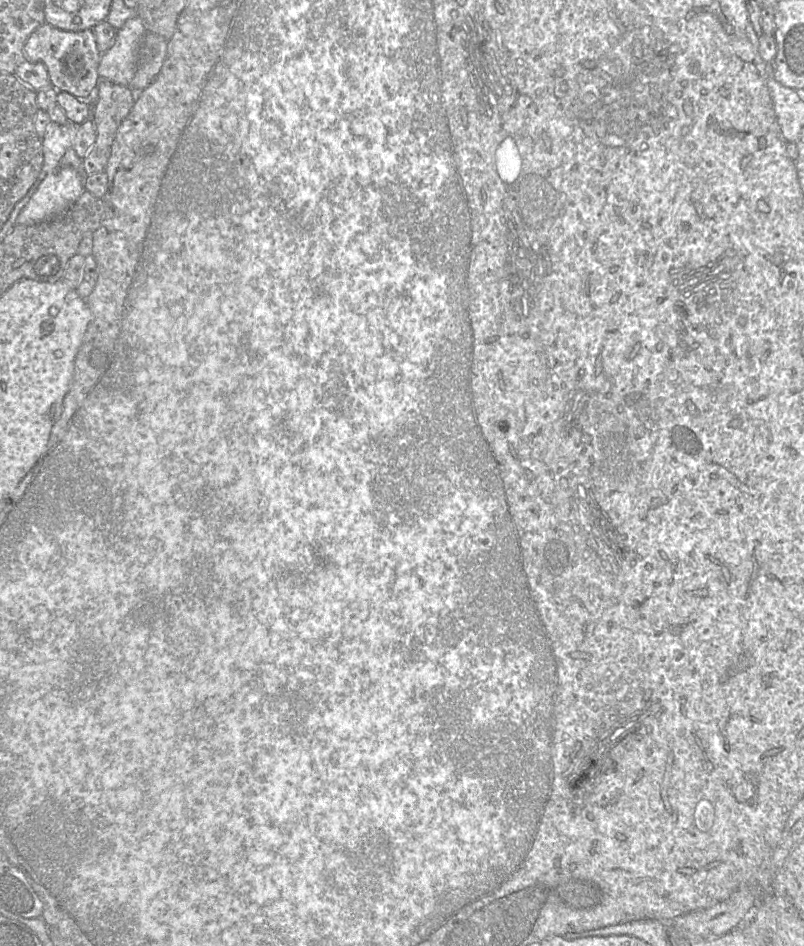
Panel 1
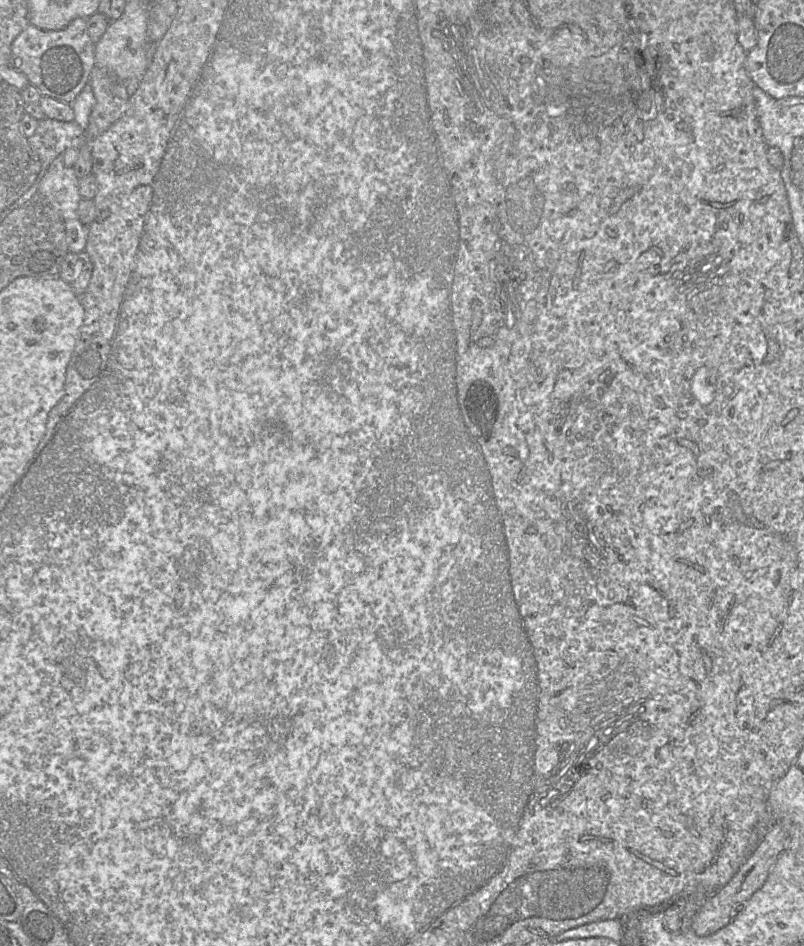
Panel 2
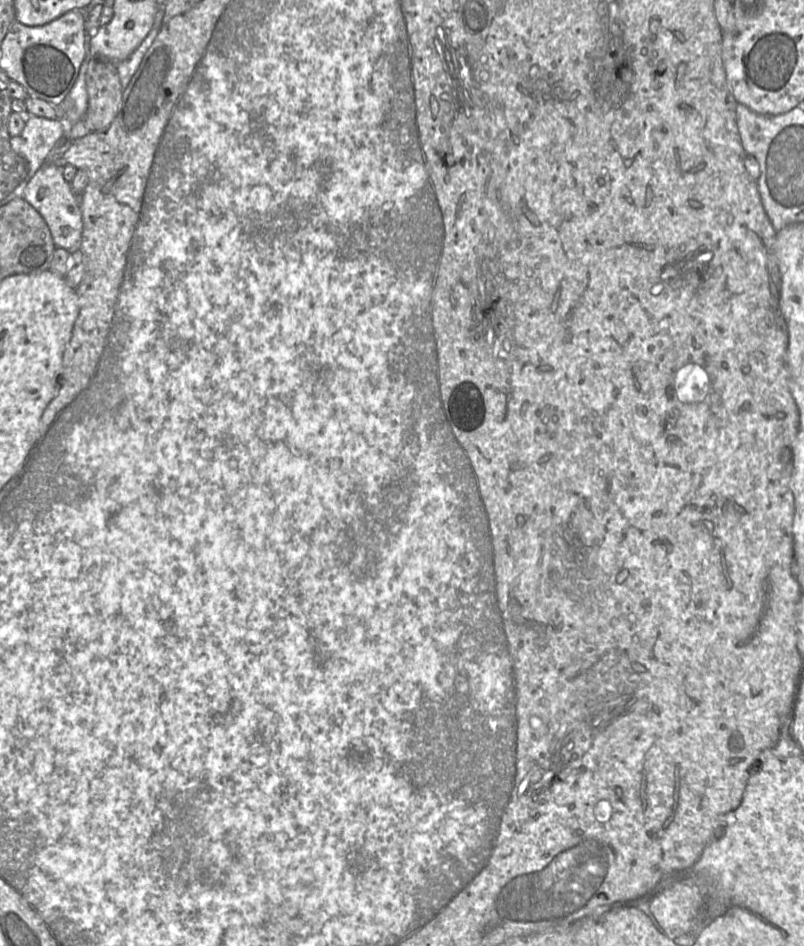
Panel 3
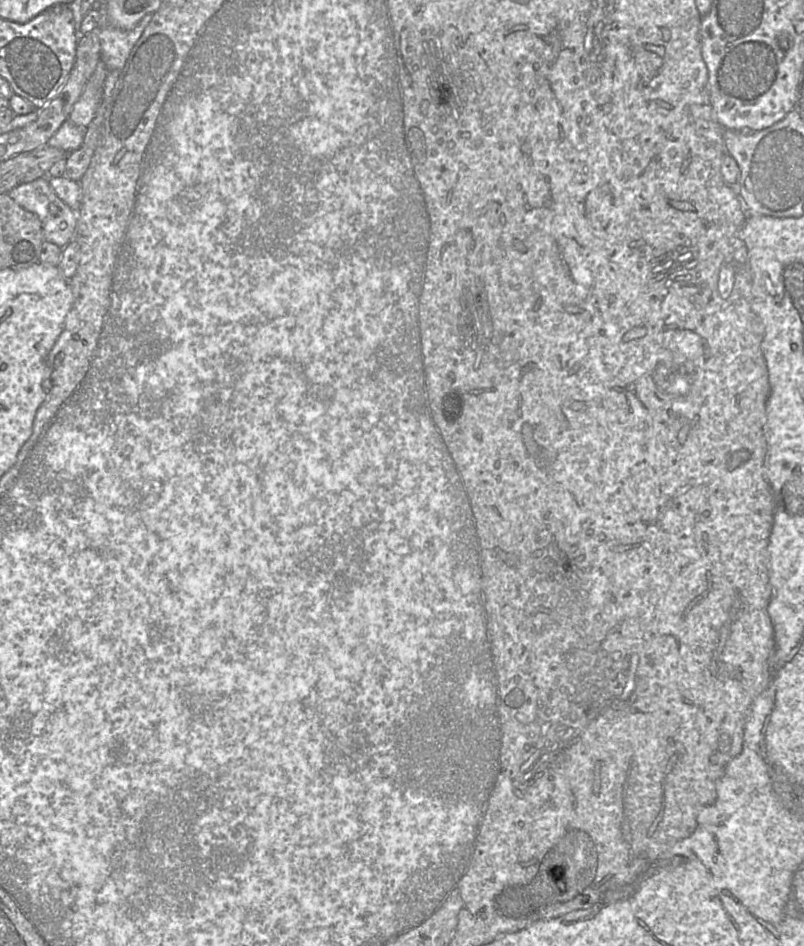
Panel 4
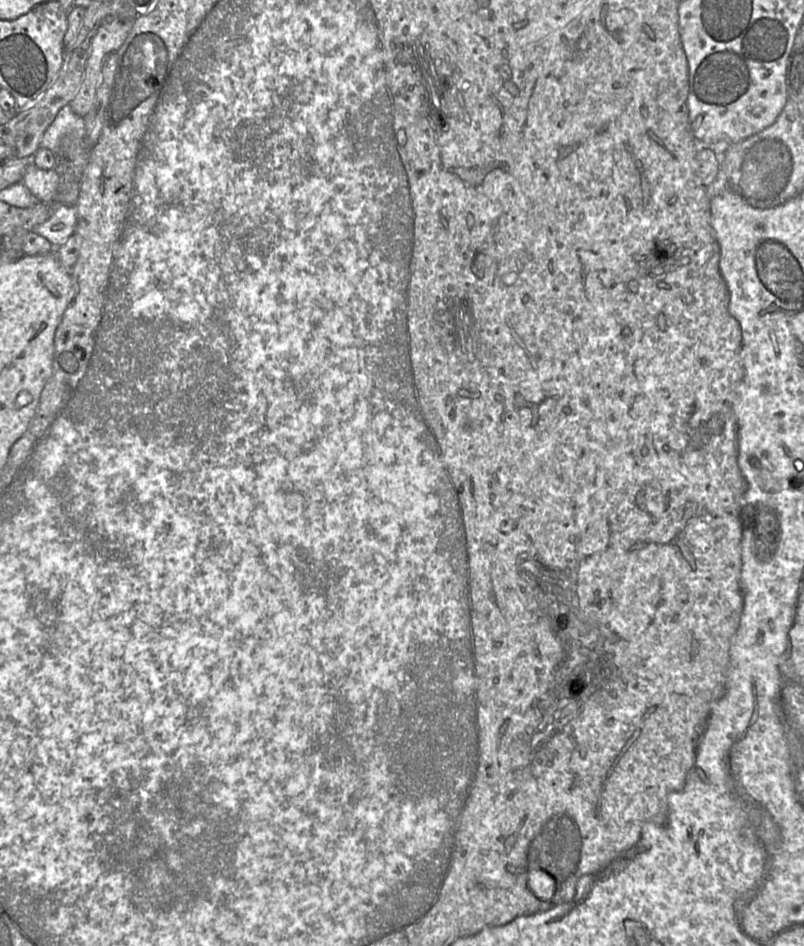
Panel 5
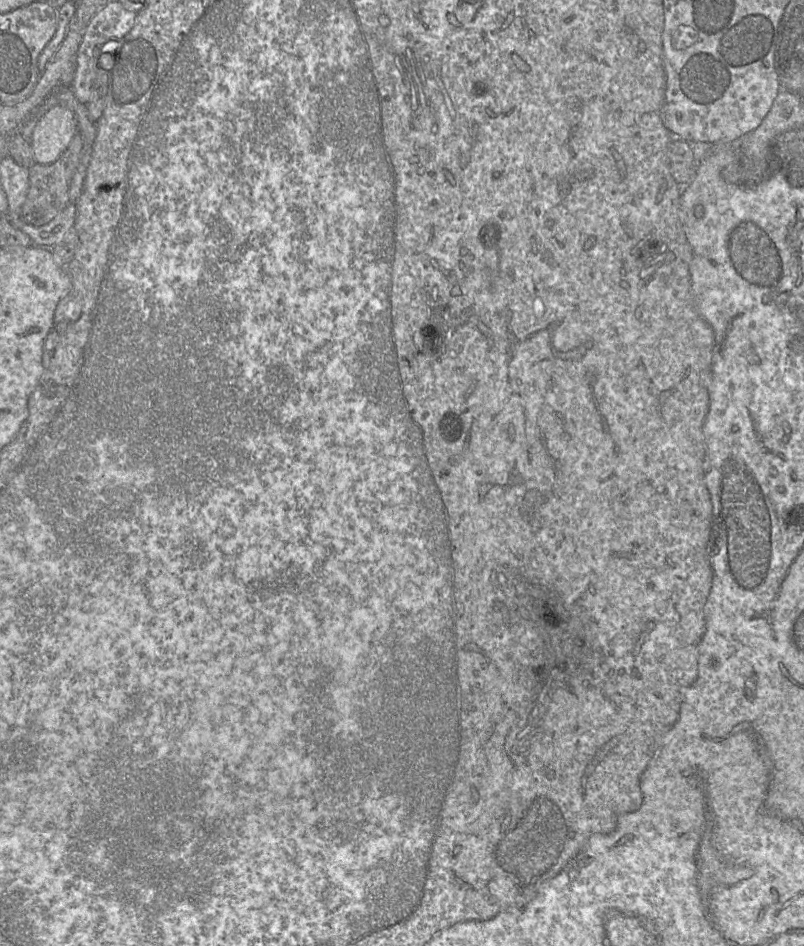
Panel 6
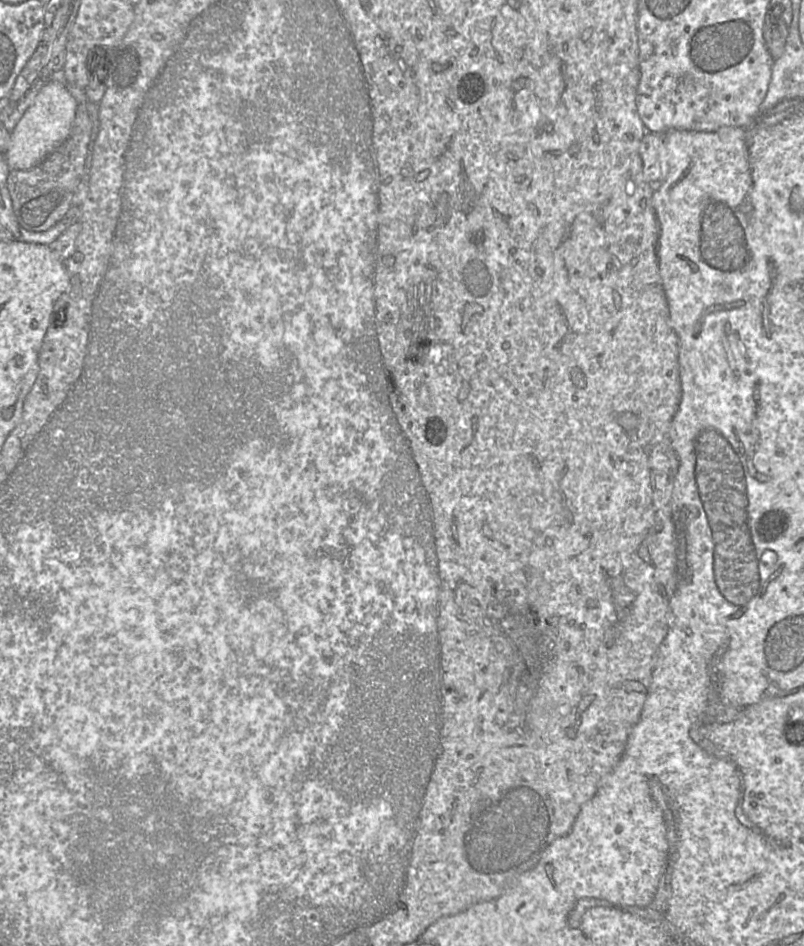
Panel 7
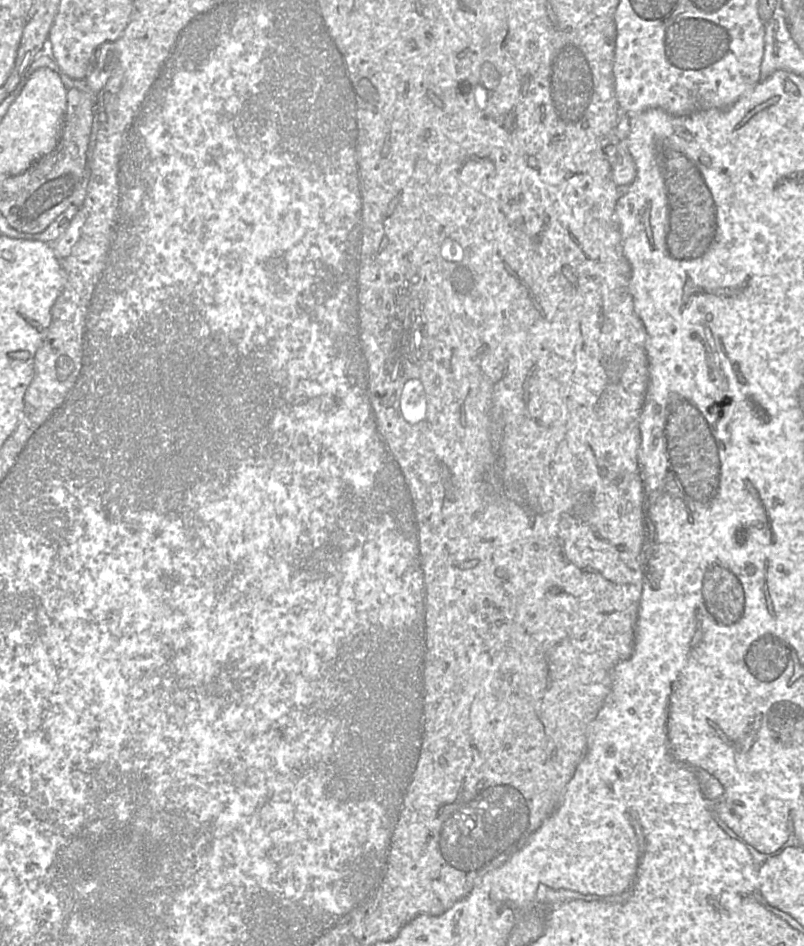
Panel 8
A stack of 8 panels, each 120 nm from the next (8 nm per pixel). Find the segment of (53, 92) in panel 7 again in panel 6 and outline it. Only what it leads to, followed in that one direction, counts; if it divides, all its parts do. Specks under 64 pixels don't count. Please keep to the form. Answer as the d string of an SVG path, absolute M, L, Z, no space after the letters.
M56 105L36 123L31 137L35 164L51 164L77 133L76 119L66 106Z

